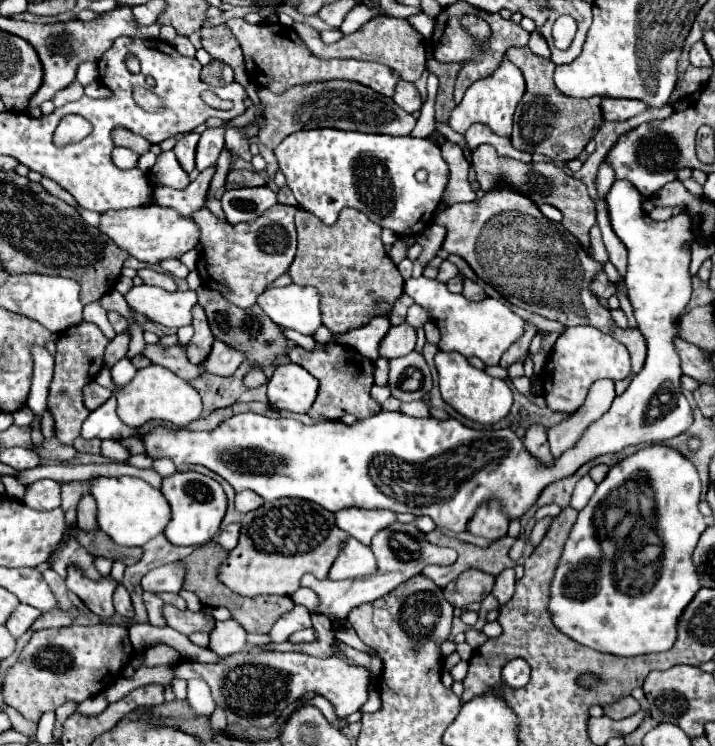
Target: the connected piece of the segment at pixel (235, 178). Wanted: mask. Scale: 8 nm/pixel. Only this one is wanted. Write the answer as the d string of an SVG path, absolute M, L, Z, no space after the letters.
M230 170L226 178L226 190L244 188L244 186L264 186L264 178L252 170Z

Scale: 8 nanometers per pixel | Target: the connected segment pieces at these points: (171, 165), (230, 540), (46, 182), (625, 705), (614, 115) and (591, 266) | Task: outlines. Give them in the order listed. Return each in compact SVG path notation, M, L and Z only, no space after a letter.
M172 150L160 152L156 158L156 164L148 172L152 186L170 186L170 188L186 188L188 186L188 174L180 170L180 164Z
M228 524L218 536L218 544L226 550L232 550L232 548L236 548L238 538L240 538L240 524Z
M42 178L42 180L40 180L40 184L42 184L42 186L44 186L52 196L62 198L64 202L68 202L68 204L70 204L70 206L74 206L74 208L80 208L80 204L72 198L72 194L68 194L68 190L64 190L62 186L58 186L58 184L56 184L56 182L52 182L50 178Z
M628 696L628 698L620 698L618 702L610 704L610 706L604 706L604 714L614 718L614 720L620 720L620 718L626 718L626 716L632 716L640 710L640 704Z
M604 98L602 100L602 110L606 120L628 120L644 110L648 110L646 102L640 100L614 100L614 98Z
M492 190L488 192L482 200L470 202L470 204L454 204L444 208L442 212L436 214L434 218L436 224L446 228L446 238L444 238L444 250L448 254L456 254L464 258L470 268L476 272L480 280L490 284L494 290L498 290L510 304L526 308L530 312L536 312L544 318L556 320L564 326L594 326L616 340L620 340L630 356L632 356L632 372L638 374L644 366L646 360L646 342L640 330L632 328L618 328L614 326L614 320L610 316L610 310L604 308L598 300L598 296L592 292L592 280L598 272L602 272L602 264L592 260L586 252L586 248L578 246L576 238L564 230L562 224L558 222L548 222L548 218L536 208L534 202L530 202L526 196L516 194L512 190Z

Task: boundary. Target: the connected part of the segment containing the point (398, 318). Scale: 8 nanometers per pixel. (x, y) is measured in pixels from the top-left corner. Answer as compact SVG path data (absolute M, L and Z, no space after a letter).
M402 294L402 296L396 300L396 304L394 304L388 320L390 320L392 324L402 324L402 322L406 320L406 312L408 312L408 308L410 308L412 304L414 304L412 298L408 298L406 294Z

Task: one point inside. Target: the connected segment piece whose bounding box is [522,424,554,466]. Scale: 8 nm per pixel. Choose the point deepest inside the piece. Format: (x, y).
(535, 441)

